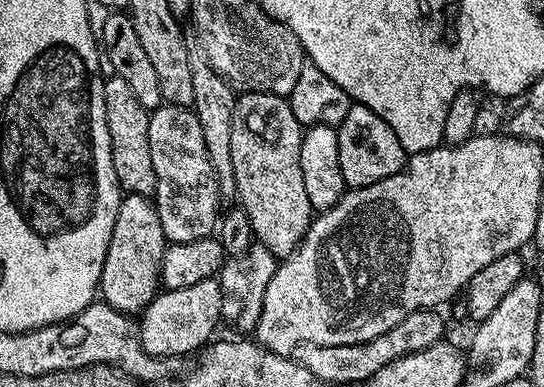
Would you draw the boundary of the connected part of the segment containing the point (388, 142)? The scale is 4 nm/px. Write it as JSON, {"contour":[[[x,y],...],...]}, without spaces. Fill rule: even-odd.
{"contour":[[[357,103],[351,104],[348,115],[336,126],[338,130],[338,146],[340,147],[340,175],[344,175],[347,190],[368,187],[372,183],[380,183],[380,179],[388,179],[388,175],[396,175],[406,166],[407,153],[400,147],[400,139],[368,107]]]}

